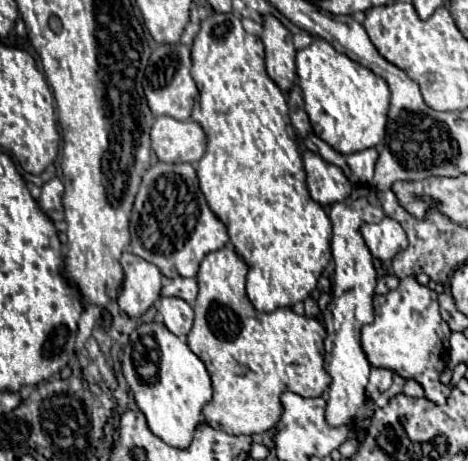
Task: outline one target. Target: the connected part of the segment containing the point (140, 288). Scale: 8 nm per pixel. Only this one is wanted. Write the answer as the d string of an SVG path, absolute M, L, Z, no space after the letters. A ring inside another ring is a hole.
M131 252L121 256L121 266L125 270L125 282L117 302L125 314L135 318L145 314L159 300L163 274L155 264Z

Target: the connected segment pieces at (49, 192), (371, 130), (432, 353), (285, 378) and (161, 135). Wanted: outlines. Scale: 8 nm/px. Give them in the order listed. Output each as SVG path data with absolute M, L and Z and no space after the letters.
M51 178L49 182L43 184L41 196L39 196L39 200L37 200L39 208L41 208L53 222L61 222L61 220L63 220L61 194L63 194L63 182L61 182L59 178Z
M323 38L297 52L297 84L305 100L305 112L309 114L313 132L325 140L339 154L353 154L365 148L377 146L385 138L387 110L389 110L389 86L383 78L375 76L365 66L353 62L345 54L339 54Z
M407 276L395 290L385 296L375 296L375 322L361 330L361 346L375 368L387 368L405 380L417 380L423 386L425 398L435 404L445 404L451 388L439 376L449 362L451 330L439 314L437 292L419 284L415 276Z
M231 246L211 252L201 262L197 282L199 294L195 300L195 322L187 334L189 348L205 362L213 380L213 398L203 406L205 422L227 434L263 434L271 430L281 418L281 392L293 390L299 396L321 396L329 386L331 376L323 368L323 340L325 328L319 320L299 316L291 308L277 308L273 312L257 312L245 294L247 264L235 254Z
M171 116L155 118L151 128L151 148L161 162L197 162L205 154L205 132L193 120L175 120Z

